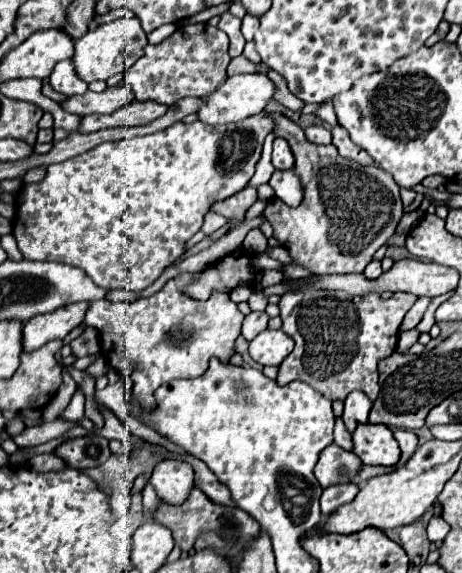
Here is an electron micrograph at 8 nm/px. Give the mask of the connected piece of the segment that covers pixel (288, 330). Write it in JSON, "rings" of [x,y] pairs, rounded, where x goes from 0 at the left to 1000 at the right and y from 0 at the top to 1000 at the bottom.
{"rings":[[[649,504],[610,515],[602,536],[610,553],[610,578],[636,592],[636,613],[610,630],[602,644],[597,668],[619,672],[628,665],[658,665],[684,682],[693,682],[714,700],[745,700],[758,682],[784,682],[801,700],[818,693],[818,630],[848,620],[861,602],[861,578],[879,543],[896,532],[905,518],[883,511],[853,511],[844,522],[823,522],[814,511],[727,522],[727,508],[675,508]]]}

